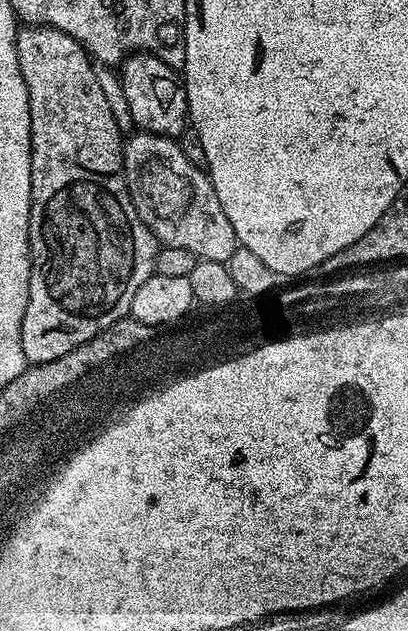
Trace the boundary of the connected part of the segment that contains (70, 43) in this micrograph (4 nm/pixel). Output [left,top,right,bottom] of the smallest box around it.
[16,25,158,364]

